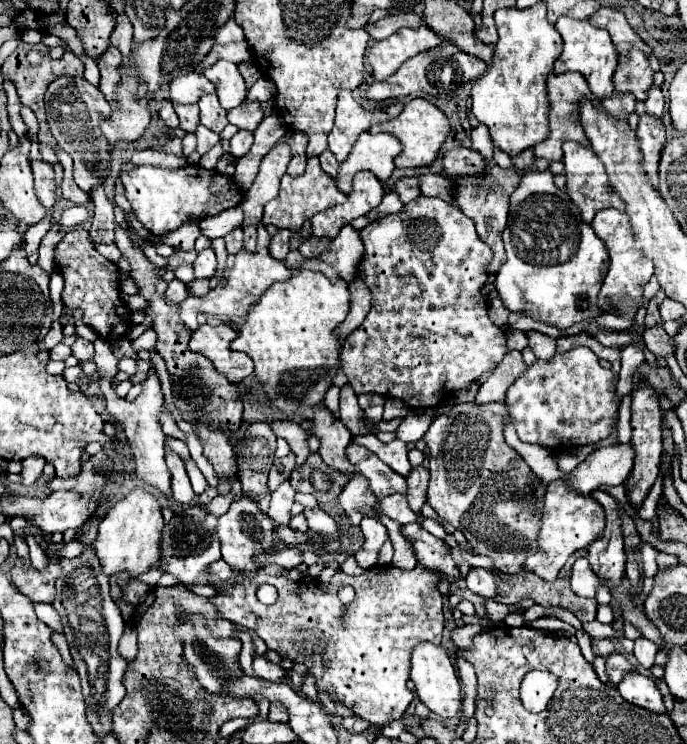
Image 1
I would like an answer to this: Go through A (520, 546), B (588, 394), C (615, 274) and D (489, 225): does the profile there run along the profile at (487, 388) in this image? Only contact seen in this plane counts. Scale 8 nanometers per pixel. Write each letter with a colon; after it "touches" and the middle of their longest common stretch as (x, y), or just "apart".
A: touches (489, 402)
B: touches (513, 382)
C: apart
D: apart

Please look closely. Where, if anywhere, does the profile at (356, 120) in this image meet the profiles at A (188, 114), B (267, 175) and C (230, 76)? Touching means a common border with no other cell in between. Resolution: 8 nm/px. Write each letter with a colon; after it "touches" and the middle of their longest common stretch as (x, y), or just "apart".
A: apart
B: apart
C: apart

